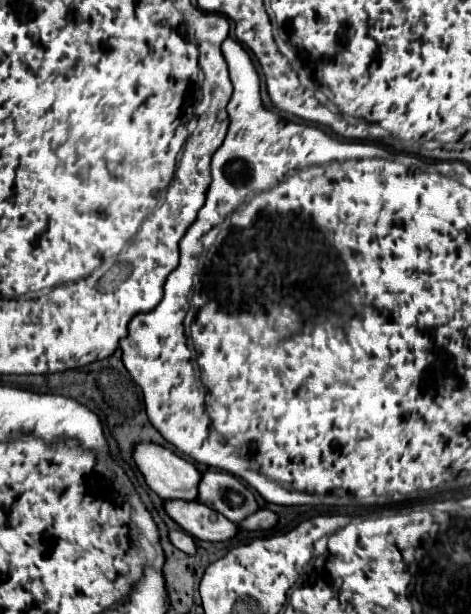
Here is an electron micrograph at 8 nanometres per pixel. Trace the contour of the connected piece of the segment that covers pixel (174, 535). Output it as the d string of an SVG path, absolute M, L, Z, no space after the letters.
M172 530L172 532L168 534L168 538L170 538L170 542L172 542L178 550L182 550L182 552L186 552L186 554L190 554L190 556L196 554L196 544L194 544L194 540L192 540L190 534L180 532L180 530Z

